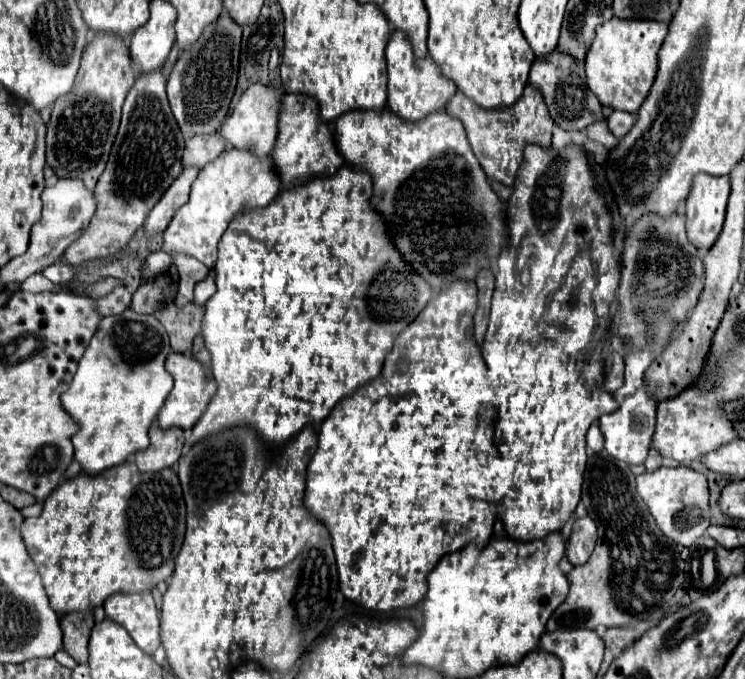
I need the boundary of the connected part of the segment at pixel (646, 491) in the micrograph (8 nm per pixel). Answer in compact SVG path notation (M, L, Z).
M659 467L653 473L643 473L637 477L637 493L643 497L661 533L683 547L691 547L711 525L707 477L689 467Z

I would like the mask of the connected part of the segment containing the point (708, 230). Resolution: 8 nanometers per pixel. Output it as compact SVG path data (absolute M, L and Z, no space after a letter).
M699 173L687 199L687 237L697 249L711 249L721 235L729 177Z

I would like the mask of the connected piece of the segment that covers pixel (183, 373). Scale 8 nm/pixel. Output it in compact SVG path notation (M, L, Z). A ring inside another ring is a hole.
M171 353L165 361L165 369L173 377L175 385L157 417L157 423L161 429L171 429L171 427L191 429L199 421L199 417L205 413L207 403L215 393L215 381L211 377L207 377L207 373L199 361L195 361L193 357L185 357L181 353Z

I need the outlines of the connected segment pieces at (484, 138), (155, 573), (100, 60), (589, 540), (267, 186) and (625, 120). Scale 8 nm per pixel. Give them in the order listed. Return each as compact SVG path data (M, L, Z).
M529 85L523 91L521 99L505 109L485 111L479 105L475 105L471 99L467 99L463 93L457 93L453 99L449 99L449 105L445 107L445 111L463 123L475 157L479 159L485 175L493 179L495 183L513 187L517 169L523 163L523 149L527 147L527 143L539 145L543 149L551 147L553 121L547 113L541 93Z
M127 461L97 477L77 475L61 483L47 499L39 517L29 517L21 525L21 537L43 577L51 609L57 615L73 611L93 611L115 593L145 593L159 581L173 575L175 559L185 535L185 501L173 469L139 473Z
M97 33L85 47L71 93L55 101L47 125L47 165L57 177L81 179L89 191L95 189L119 129L121 105L133 83L135 73L131 67L129 45L117 37Z
M591 517L573 521L571 537L567 543L567 559L571 565L583 565L595 547L595 523Z
M229 149L221 153L215 161L205 165L199 171L191 187L189 201L175 213L173 221L163 233L163 251L165 253L189 253L209 269L217 261L217 243L225 233L227 225L239 213L267 207L281 191L277 175L273 173L271 159L257 159L251 151Z
M613 111L611 117L609 117L609 121L607 121L609 131L617 139L621 139L633 127L633 123L635 123L635 115L633 113L625 113L625 111Z

